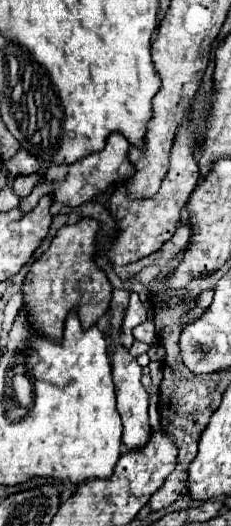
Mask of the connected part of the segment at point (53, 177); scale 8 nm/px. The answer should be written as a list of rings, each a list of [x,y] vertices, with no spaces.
[[[113,133],[109,139],[107,139],[107,145],[103,151],[97,151],[97,153],[91,153],[71,165],[67,163],[59,163],[59,165],[51,165],[45,173],[45,179],[41,185],[37,185],[25,199],[21,199],[21,211],[27,213],[31,211],[37,201],[45,195],[45,193],[51,193],[55,195],[55,201],[63,203],[63,205],[71,205],[71,207],[77,207],[85,201],[89,201],[93,195],[105,191],[111,183],[115,181],[123,181],[123,179],[129,179],[133,173],[135,173],[135,167],[133,163],[129,161],[127,157],[127,151],[129,151],[129,141],[121,135],[121,133]]]

